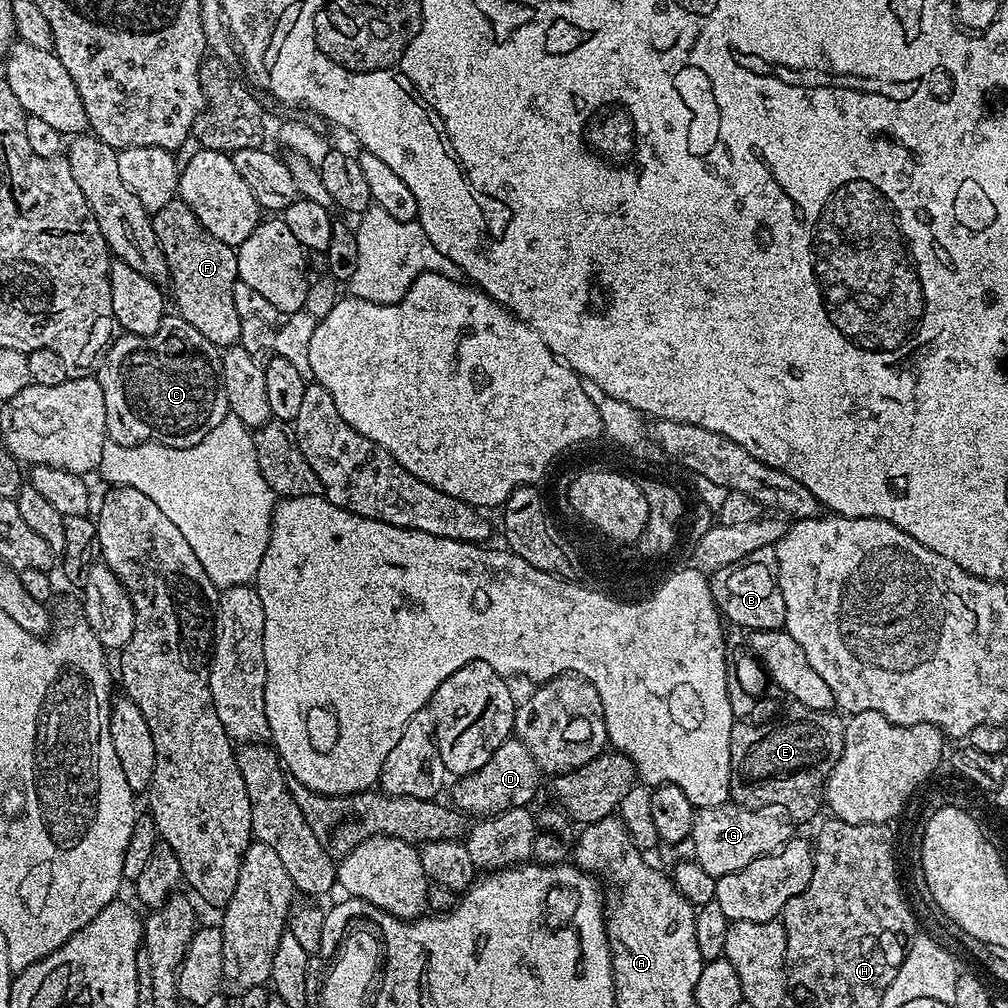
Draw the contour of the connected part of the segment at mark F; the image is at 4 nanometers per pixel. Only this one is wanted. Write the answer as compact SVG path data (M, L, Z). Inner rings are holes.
M177 198L166 202L152 216L156 243L166 258L168 279L172 296L176 299L175 311L198 334L223 350L233 347L240 339L240 315L234 310L234 286L238 279L236 248L226 242L218 242L202 222Z

